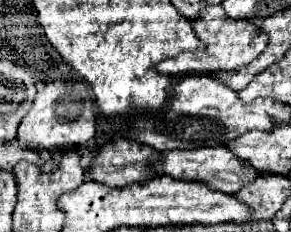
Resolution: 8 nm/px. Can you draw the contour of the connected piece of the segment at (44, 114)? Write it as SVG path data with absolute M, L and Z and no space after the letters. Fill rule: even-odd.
M56 79L46 83L46 87L36 95L34 105L24 115L16 141L22 147L32 147L38 151L54 151L60 147L82 145L96 133L96 115L94 115L94 95L84 81Z

